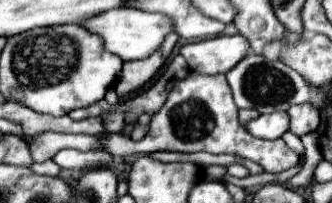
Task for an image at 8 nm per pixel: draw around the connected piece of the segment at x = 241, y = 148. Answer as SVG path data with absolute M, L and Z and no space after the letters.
M190 73L182 81L176 81L164 107L160 113L156 113L150 121L150 129L142 141L132 141L124 135L106 133L106 135L64 135L64 133L52 133L46 131L42 135L36 135L30 141L30 151L34 161L46 161L52 159L60 149L78 149L78 151L108 151L112 155L134 155L134 153L156 153L156 151L180 151L180 153L228 153L236 157L250 159L264 167L268 173L280 173L288 167L298 165L300 155L296 151L290 151L282 139L276 141L262 141L252 137L244 127L238 123L238 107L234 105L230 85L226 81L226 75L202 75L202 73Z

